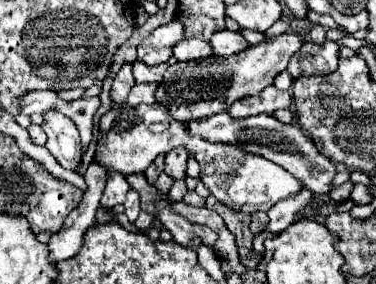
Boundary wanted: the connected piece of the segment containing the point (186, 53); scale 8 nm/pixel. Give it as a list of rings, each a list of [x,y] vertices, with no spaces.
[[[183,39],[179,45],[175,45],[173,55],[177,61],[199,61],[213,55],[213,49],[209,47],[209,41],[203,39]]]

